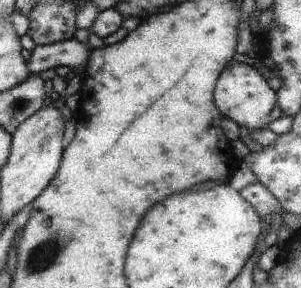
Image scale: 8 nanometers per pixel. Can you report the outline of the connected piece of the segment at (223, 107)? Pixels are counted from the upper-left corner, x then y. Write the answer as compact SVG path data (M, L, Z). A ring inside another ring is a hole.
M229 61L219 73L213 88L213 104L223 117L233 120L246 130L265 129L269 112L276 103L276 92L272 91L266 80L257 70L247 63Z

